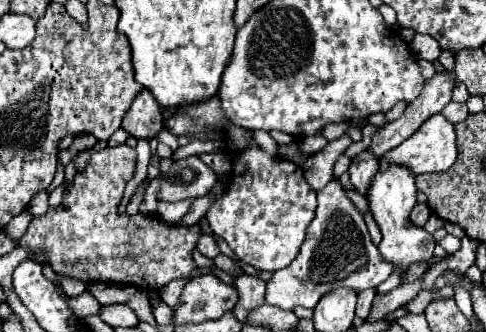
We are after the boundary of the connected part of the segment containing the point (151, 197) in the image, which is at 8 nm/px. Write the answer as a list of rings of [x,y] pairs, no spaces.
[[[160,174],[150,182],[145,191],[143,202],[139,207],[139,212],[141,212],[142,214],[155,214],[157,212],[157,192],[160,188],[162,181],[163,177]]]

